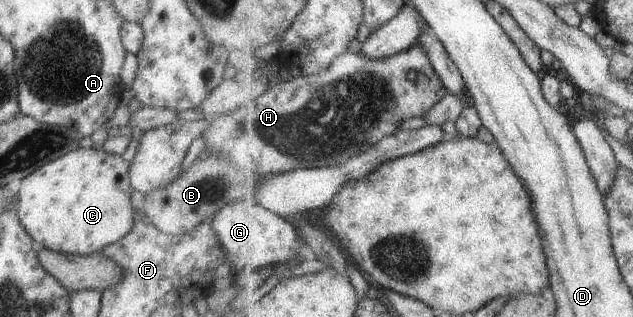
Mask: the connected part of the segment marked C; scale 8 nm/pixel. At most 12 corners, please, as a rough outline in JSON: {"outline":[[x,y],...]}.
{"outline":[[84,144],[16,184],[37,247],[85,256],[132,225],[129,163]]}

